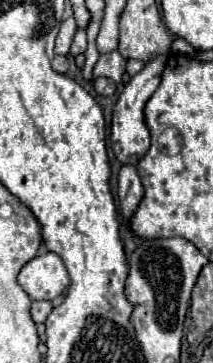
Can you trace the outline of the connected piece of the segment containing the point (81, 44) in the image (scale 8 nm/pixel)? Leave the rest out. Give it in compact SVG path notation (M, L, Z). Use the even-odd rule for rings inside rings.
M77 30L73 44L71 44L71 56L83 54L85 50L87 50L87 34L85 34L85 30Z

